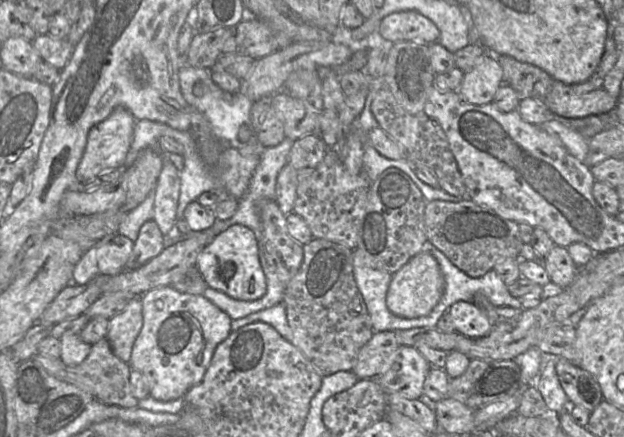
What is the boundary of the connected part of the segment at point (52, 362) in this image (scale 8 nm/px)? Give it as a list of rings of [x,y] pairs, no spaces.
[[[106,337],[91,345],[91,351],[87,358],[74,367],[65,365],[60,359],[40,354],[36,354],[32,359],[38,362],[51,376],[89,392],[94,399],[107,405],[121,408],[138,407],[139,400],[133,395],[130,385],[132,368],[129,363],[123,362],[113,353]]]

